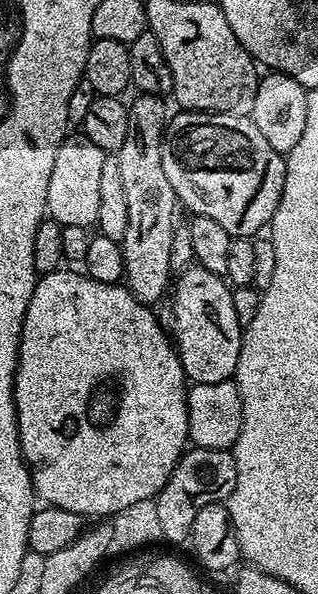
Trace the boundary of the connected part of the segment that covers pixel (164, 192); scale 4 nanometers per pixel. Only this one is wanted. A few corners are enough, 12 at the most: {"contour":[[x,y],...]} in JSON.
{"contour":[[161,98],[130,101],[115,154],[126,194],[124,277],[149,307],[169,292],[176,192],[160,166]]}

